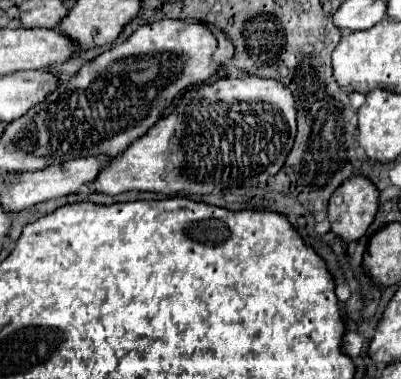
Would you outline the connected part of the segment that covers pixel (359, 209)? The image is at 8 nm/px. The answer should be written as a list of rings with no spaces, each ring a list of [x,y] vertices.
[[[363,174],[347,178],[329,200],[331,232],[343,242],[359,240],[373,222],[379,206],[377,186]]]

